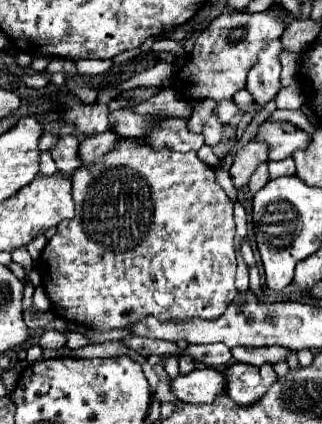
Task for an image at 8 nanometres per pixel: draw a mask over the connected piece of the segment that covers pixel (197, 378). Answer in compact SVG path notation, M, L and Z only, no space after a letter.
M198 368L190 374L178 374L176 378L172 378L170 390L180 402L208 404L226 390L226 380L222 372L214 368Z

